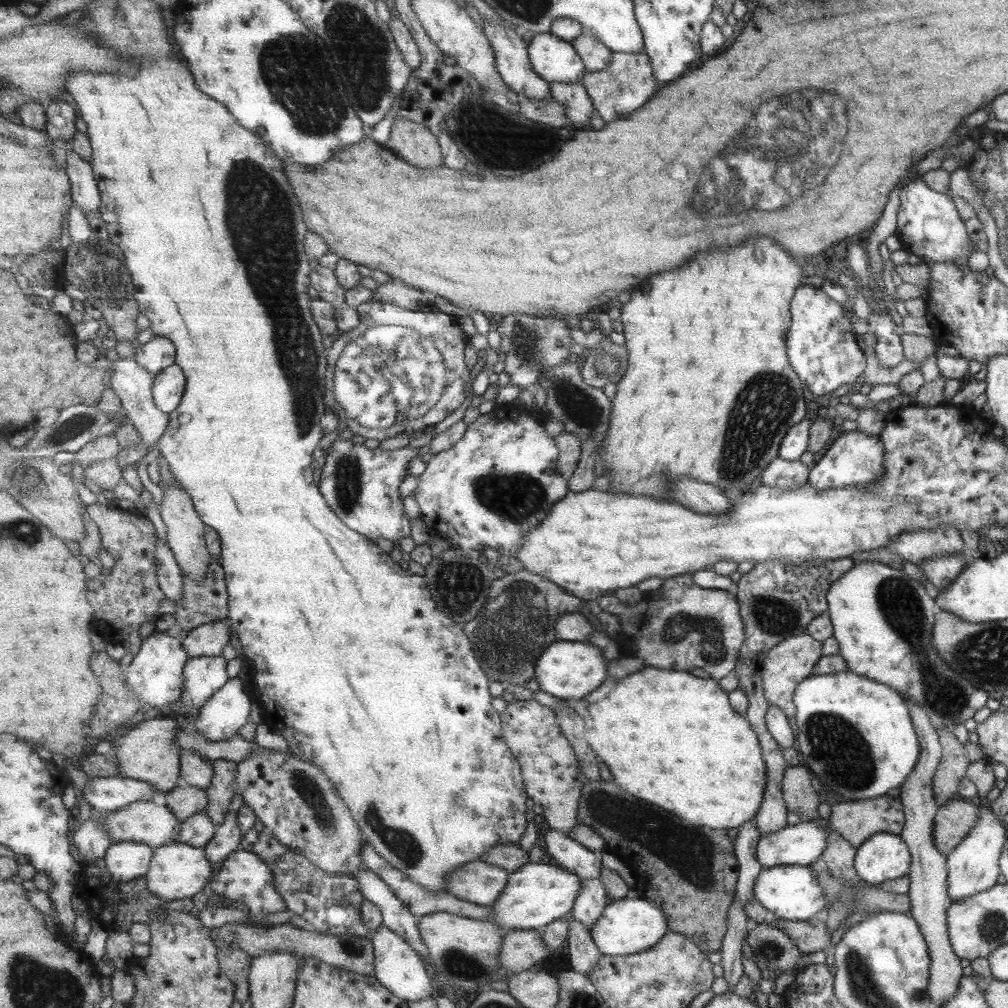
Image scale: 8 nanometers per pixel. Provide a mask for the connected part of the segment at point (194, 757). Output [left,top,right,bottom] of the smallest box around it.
[181,752,215,790]

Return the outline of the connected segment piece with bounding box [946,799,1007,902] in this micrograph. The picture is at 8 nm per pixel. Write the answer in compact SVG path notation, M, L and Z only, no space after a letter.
M977 799L974 800L974 804L979 807L977 822L972 826L971 832L946 856L948 867L947 891L948 897L953 902L991 889L997 876L999 876L998 858L1005 838L1007 838L1005 828L987 806L981 806Z

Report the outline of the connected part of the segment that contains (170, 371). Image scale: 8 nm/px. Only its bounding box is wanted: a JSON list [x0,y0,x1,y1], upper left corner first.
[154,362,188,414]

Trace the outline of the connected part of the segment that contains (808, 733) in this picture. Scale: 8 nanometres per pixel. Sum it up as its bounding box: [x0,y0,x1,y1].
[794,671,920,801]

